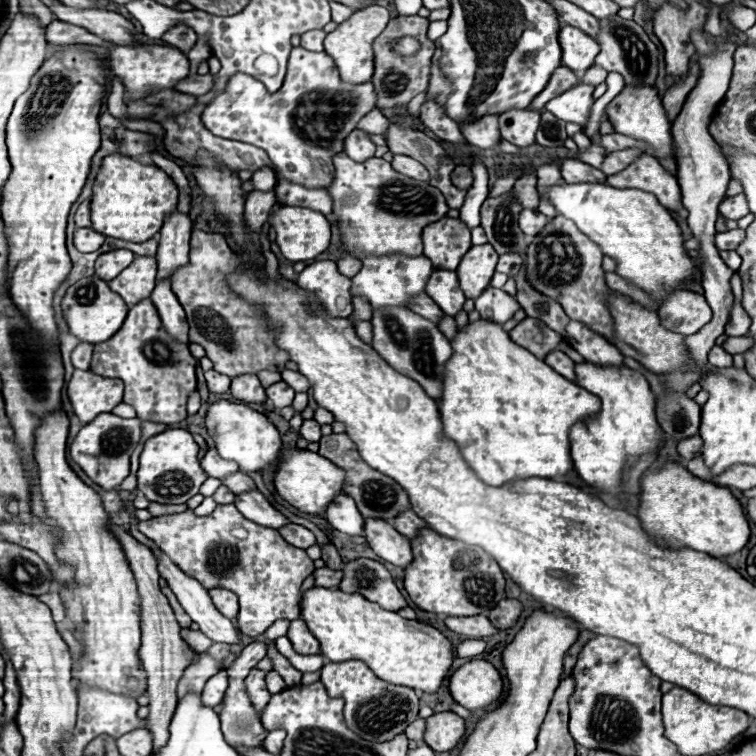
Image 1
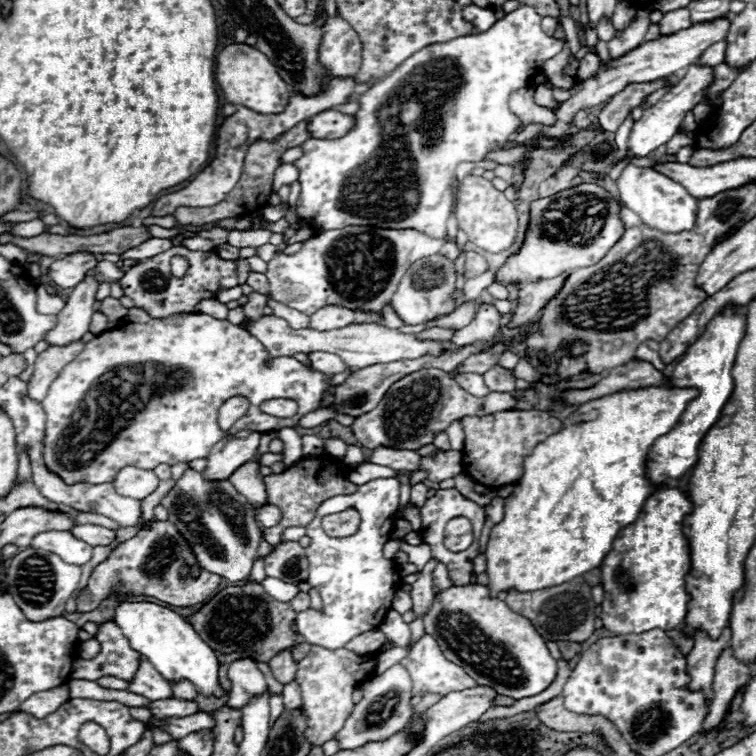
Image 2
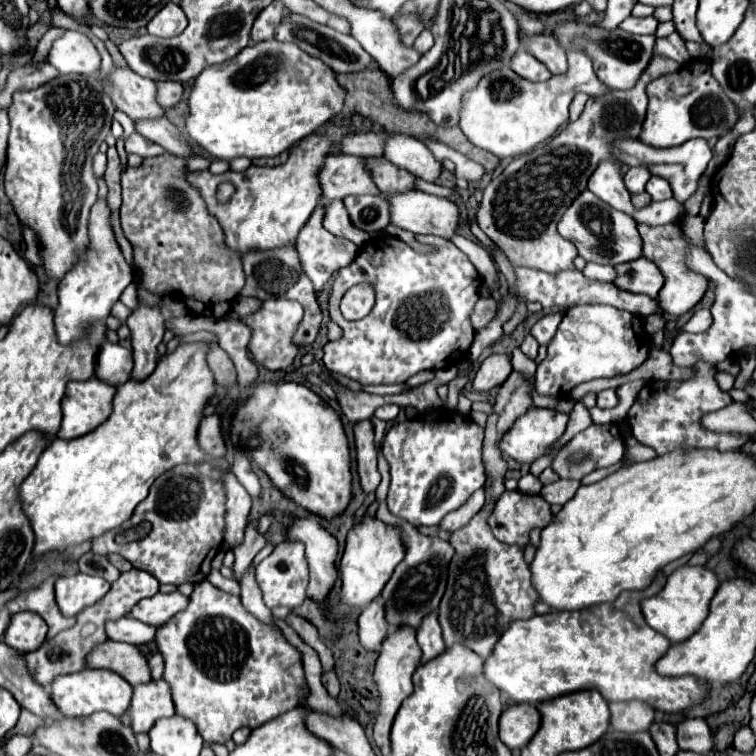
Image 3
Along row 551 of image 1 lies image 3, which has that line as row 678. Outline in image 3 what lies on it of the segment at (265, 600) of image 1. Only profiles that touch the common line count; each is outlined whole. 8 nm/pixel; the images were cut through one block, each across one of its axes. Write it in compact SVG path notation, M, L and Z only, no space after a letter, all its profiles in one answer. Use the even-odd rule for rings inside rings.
M202 580L194 586L188 610L184 608L178 612L174 622L176 628L156 630L156 648L164 658L162 680L168 682L172 690L176 716L192 720L206 744L224 744L232 738L234 730L242 726L258 728L298 706L302 686L306 682L300 652L296 652L296 648L284 640L280 630L266 626L250 616L238 596L212 586L208 580Z

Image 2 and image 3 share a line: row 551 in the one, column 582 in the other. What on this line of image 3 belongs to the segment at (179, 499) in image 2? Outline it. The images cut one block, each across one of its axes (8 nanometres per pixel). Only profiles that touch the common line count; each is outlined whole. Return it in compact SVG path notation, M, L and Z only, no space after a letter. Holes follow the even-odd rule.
M584 190L564 212L562 220L558 222L558 232L578 248L578 254L586 262L614 266L620 262L632 262L642 256L642 240L636 228L636 220L614 210L610 204L604 204L604 200L588 190Z

